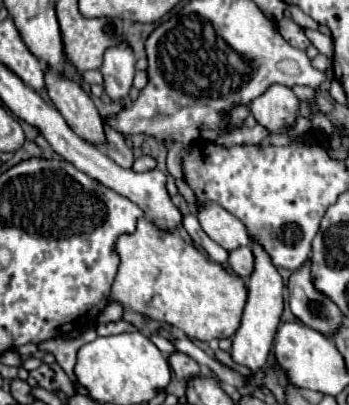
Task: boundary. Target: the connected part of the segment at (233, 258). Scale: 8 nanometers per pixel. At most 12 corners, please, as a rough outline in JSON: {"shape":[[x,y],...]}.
{"shape":[[251,247],[229,253],[229,265],[243,281],[255,269]]}

